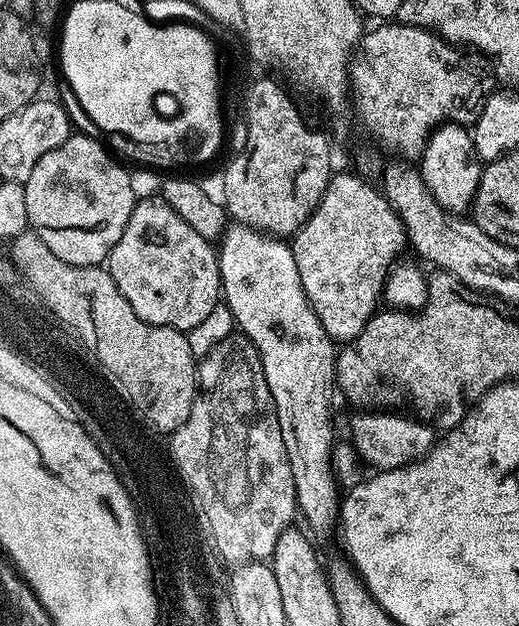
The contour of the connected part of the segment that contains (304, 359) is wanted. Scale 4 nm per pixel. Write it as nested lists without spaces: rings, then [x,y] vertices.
[[[242,222],[228,223],[217,244],[221,296],[235,319],[234,327],[248,336],[261,354],[265,370],[265,382],[269,382],[269,394],[275,399],[277,418],[281,422],[281,434],[287,457],[293,466],[295,499],[298,511],[315,528],[331,527],[339,520],[341,487],[335,479],[333,449],[336,447],[335,420],[331,417],[331,399],[337,396],[335,361],[337,344],[321,326],[305,290],[301,286],[301,274],[297,274],[297,262],[286,239],[272,236],[266,231]]]

